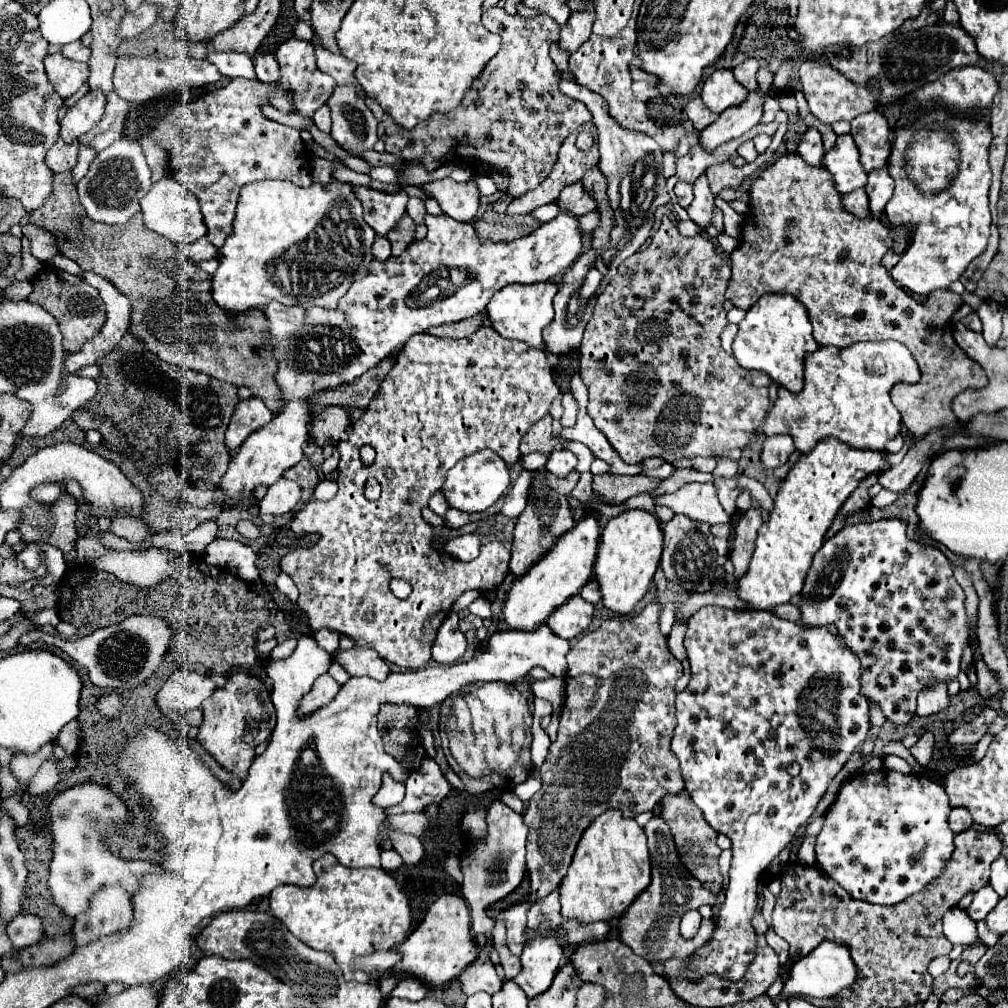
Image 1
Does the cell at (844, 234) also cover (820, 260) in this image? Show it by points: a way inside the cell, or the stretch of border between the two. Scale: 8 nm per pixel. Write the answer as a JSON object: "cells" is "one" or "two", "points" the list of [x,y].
{"cells":"one","points":[[838,230],[832,244]]}

